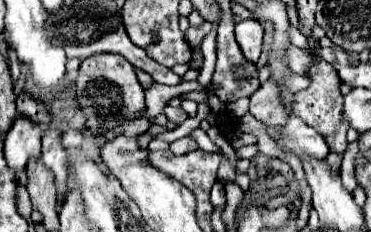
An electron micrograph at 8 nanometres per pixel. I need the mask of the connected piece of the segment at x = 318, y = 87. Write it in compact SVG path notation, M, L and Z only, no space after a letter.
M318 57L316 65L308 71L308 77L312 79L310 87L304 91L298 91L298 95L294 97L294 111L310 125L314 127L328 143L332 153L344 155L348 143L346 143L346 131L348 131L348 121L342 117L342 101L344 97L340 95L340 77L334 71L334 67L330 63L326 63L324 59Z

